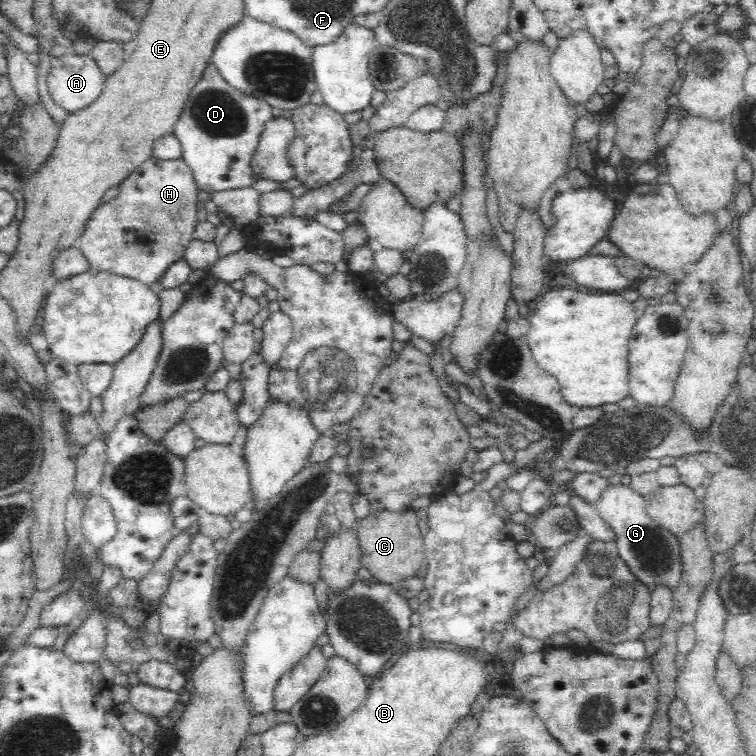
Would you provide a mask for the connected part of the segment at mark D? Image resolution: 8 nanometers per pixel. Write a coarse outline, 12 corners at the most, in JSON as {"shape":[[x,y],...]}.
{"shape":[[208,62],[171,132],[196,187],[257,183],[270,104]]}

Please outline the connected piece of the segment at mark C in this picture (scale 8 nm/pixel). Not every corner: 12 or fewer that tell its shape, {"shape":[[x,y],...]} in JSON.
{"shape":[[416,511],[358,518],[361,564],[378,582],[426,563]]}

